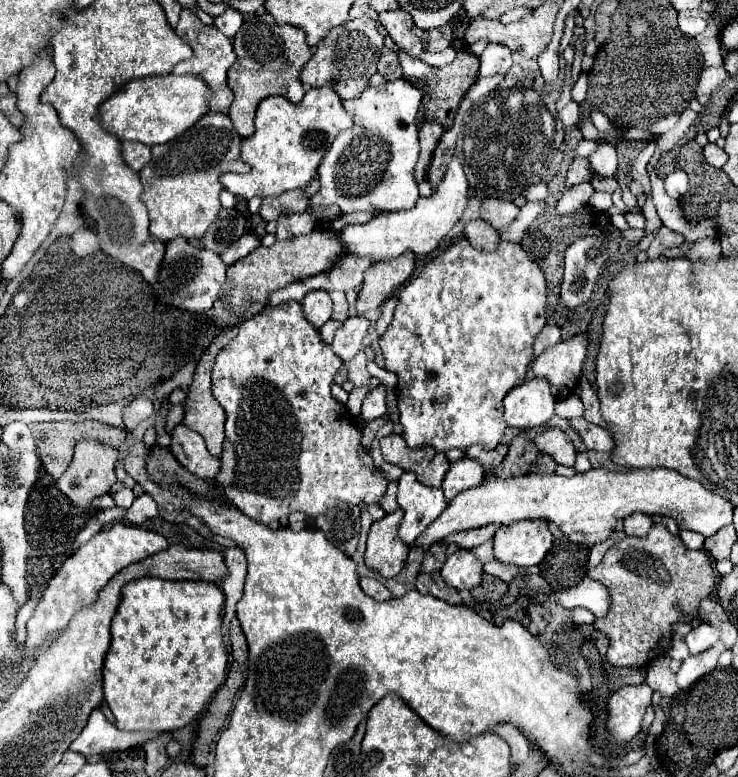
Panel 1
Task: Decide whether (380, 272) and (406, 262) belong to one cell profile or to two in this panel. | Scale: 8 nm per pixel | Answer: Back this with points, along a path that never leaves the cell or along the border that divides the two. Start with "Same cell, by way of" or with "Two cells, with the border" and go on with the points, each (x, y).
Same cell, by way of (396, 276)

